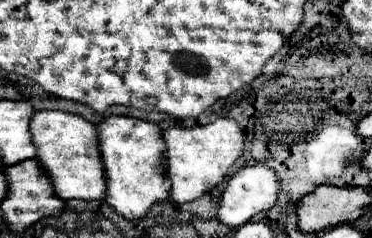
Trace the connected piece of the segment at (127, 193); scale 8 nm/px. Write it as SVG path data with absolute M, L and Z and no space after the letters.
M106 117L102 123L96 125L98 131L98 149L100 157L104 163L104 175L106 175L106 195L104 203L108 203L118 215L124 219L138 219L144 217L154 203L168 201L168 191L170 183L164 175L164 141L162 141L162 131L158 125L150 121L140 121L134 117Z

